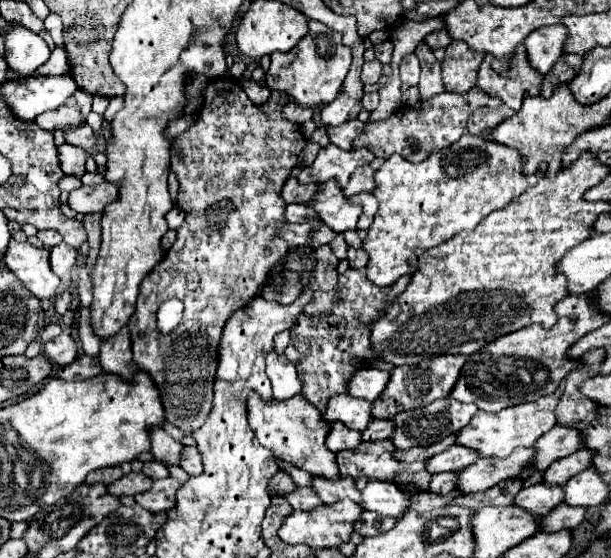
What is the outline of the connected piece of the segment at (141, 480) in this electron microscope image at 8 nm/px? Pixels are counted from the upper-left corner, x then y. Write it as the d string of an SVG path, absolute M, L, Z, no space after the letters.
M130 472L130 474L124 474L120 480L116 480L114 484L108 484L106 492L112 496L136 496L140 492L150 490L150 486L152 486L152 480L146 474Z

